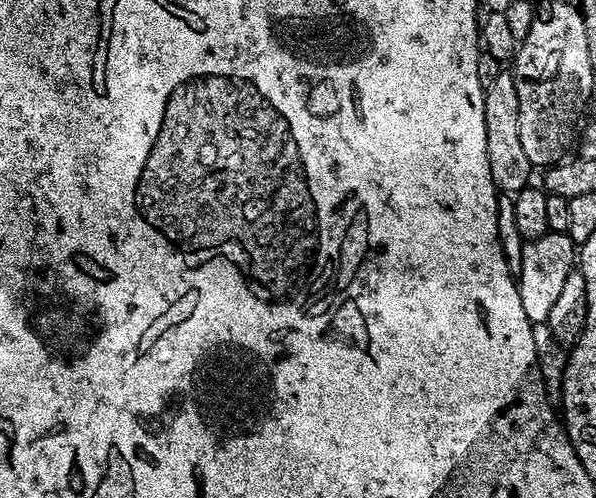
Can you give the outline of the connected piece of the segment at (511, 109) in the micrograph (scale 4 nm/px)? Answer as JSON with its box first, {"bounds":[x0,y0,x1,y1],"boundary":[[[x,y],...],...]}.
{"bounds":[484,73,532,196],"boundary":[[[500,73],[484,89],[484,132],[488,136],[488,168],[492,172],[495,191],[513,196],[532,182],[532,167],[520,144],[520,100],[516,100],[513,73]]]}

